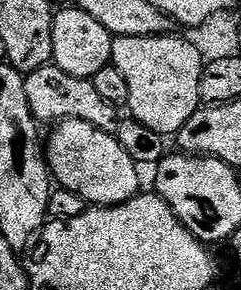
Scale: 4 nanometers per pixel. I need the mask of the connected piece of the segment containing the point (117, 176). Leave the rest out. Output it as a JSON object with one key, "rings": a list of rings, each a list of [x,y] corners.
{"rings":[[[67,120],[53,127],[45,143],[46,160],[53,181],[68,192],[76,192],[91,207],[119,206],[132,200],[143,189],[140,167],[124,152],[117,137],[84,120]]]}

